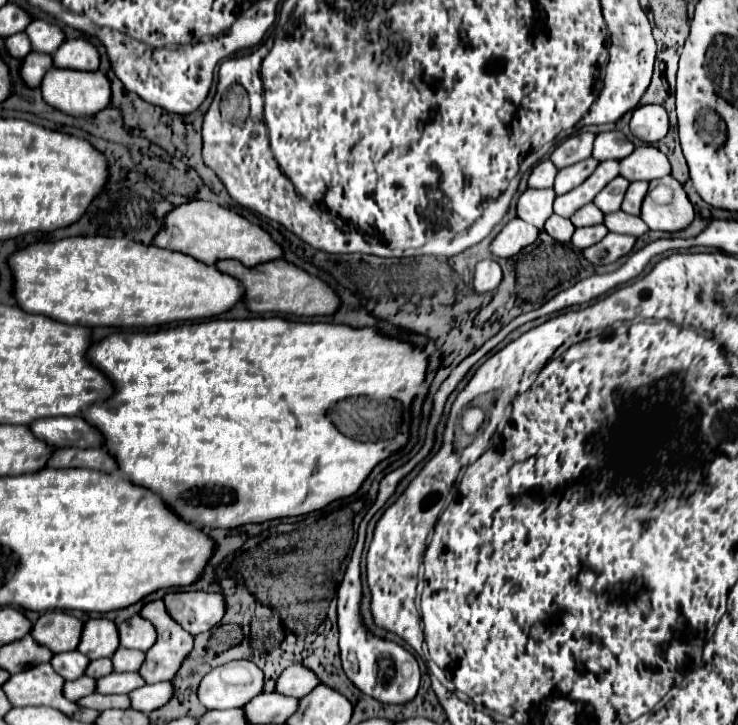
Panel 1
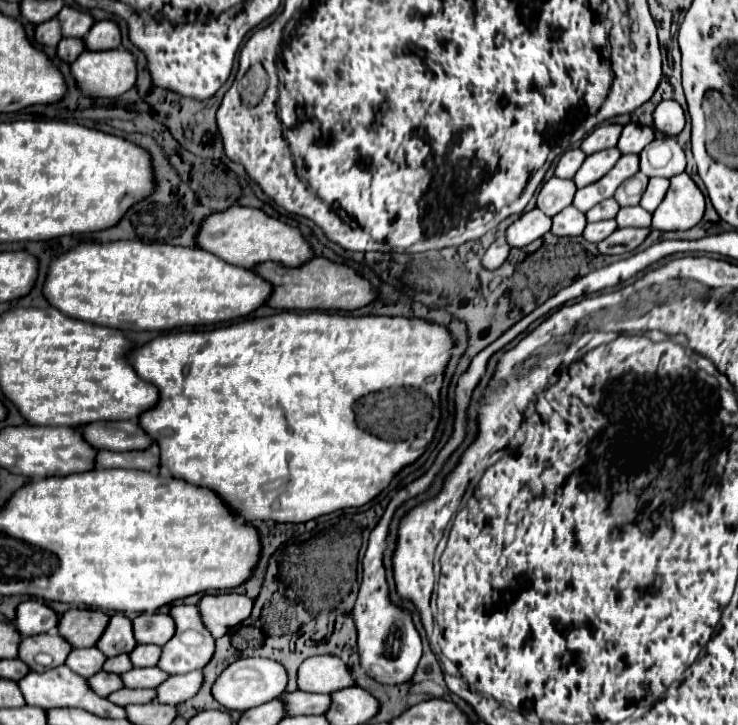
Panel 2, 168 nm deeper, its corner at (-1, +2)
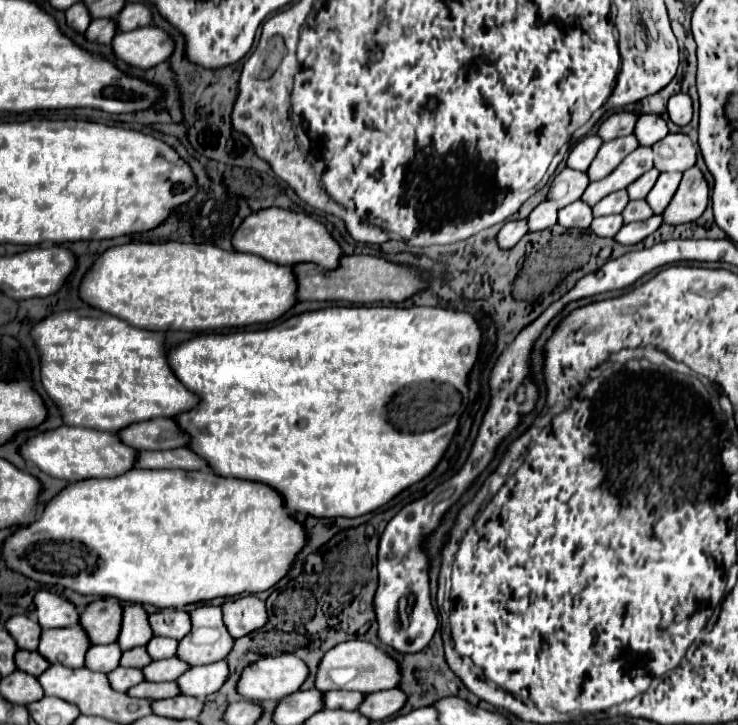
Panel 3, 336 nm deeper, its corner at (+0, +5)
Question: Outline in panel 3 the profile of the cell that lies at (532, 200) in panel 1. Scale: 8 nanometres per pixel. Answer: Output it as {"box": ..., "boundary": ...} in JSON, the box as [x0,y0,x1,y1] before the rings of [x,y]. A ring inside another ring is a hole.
{"box":[547,168,589,208],"boundary":[[[563,168],[551,182],[551,188],[547,192],[547,200],[553,200],[559,208],[575,202],[581,198],[589,184],[589,178],[585,172]]]}

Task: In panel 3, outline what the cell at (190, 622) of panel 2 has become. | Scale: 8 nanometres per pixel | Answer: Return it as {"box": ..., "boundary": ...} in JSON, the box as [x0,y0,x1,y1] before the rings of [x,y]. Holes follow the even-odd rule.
{"box":[177,604,233,666],"boundary":[[[205,604],[189,612],[189,616],[193,628],[185,638],[179,640],[177,658],[191,666],[223,660],[233,648],[233,638],[223,624],[221,608]]]}

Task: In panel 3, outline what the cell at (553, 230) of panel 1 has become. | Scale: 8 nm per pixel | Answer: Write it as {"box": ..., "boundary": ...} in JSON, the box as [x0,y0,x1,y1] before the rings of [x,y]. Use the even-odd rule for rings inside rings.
{"box":[557,200,593,228],"boundary":[[[577,200],[577,202],[559,210],[559,220],[557,222],[563,228],[589,228],[591,220],[593,220],[591,208],[585,202]]]}

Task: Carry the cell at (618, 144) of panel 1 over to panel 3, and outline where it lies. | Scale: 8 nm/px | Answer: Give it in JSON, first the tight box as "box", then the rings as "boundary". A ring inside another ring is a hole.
{"box":[635,114,669,146],"boundary":[[[641,114],[635,124],[635,138],[641,146],[653,146],[655,142],[663,140],[669,134],[669,128],[663,118],[655,114]]]}

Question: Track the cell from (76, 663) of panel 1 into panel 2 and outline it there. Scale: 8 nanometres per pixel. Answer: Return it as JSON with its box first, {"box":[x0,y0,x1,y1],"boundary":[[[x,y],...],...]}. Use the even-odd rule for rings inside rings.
{"box":[66,647,106,677],"boundary":[[[90,647],[90,649],[72,649],[70,657],[66,659],[66,665],[82,677],[92,677],[98,671],[102,671],[104,661],[106,655],[98,651],[98,647]]]}

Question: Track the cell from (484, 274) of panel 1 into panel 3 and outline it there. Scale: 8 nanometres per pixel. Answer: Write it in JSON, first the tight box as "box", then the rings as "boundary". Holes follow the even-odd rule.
{"box":[497,220,527,250],"boundary":[[[525,220],[505,222],[503,228],[501,228],[499,234],[497,234],[497,244],[499,244],[501,250],[509,250],[509,248],[513,248],[525,234],[527,234]]]}

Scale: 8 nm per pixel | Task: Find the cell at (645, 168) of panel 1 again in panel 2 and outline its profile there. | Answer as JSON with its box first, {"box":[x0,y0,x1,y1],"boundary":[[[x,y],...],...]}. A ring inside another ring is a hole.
{"box":[640,137,686,177],"boundary":[[[658,137],[640,153],[642,173],[648,177],[674,177],[686,169],[686,153],[674,137]]]}

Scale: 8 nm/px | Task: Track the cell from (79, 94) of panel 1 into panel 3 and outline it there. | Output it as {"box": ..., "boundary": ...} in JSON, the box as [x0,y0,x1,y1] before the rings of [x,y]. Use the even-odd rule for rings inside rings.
{"box":[111,26,173,70],"boundary":[[[147,26],[131,32],[117,32],[111,48],[115,60],[121,60],[139,70],[147,70],[169,58],[173,40],[163,30]]]}

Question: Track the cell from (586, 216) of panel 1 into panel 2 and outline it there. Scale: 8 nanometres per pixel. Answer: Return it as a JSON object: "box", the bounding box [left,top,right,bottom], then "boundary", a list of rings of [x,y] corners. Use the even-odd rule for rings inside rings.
{"box":[586,199,620,221],"boundary":[[[606,199],[606,201],[598,203],[596,207],[592,207],[592,209],[586,213],[586,219],[588,219],[588,221],[604,221],[604,219],[614,219],[618,211],[620,211],[620,205],[618,205],[614,199]]]}

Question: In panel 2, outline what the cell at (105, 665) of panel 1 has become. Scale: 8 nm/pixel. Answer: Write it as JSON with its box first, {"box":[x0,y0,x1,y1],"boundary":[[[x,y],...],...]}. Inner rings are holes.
{"box":[104,655,132,673],"boundary":[[[118,655],[118,657],[110,657],[106,663],[104,663],[104,671],[110,671],[110,673],[126,673],[132,669],[132,661],[128,655]]]}

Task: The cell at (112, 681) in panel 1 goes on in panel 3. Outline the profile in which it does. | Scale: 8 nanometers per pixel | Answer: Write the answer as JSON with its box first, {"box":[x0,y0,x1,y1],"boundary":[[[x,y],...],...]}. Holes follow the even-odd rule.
{"box":[141,658,189,682],"boundary":[[[167,658],[167,660],[157,660],[147,664],[141,672],[145,672],[145,680],[149,682],[171,682],[177,680],[187,668],[189,664],[185,664],[183,660]]]}

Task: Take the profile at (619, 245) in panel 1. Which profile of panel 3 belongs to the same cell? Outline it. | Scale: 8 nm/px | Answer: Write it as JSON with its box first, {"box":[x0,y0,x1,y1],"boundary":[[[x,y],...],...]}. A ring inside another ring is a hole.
{"box":[615,216,661,246],"boundary":[[[651,216],[651,218],[645,220],[645,222],[625,224],[625,226],[621,228],[621,232],[617,232],[615,242],[617,242],[617,244],[623,244],[623,246],[633,246],[633,244],[645,240],[649,234],[653,234],[659,226],[661,226],[661,216]]]}

